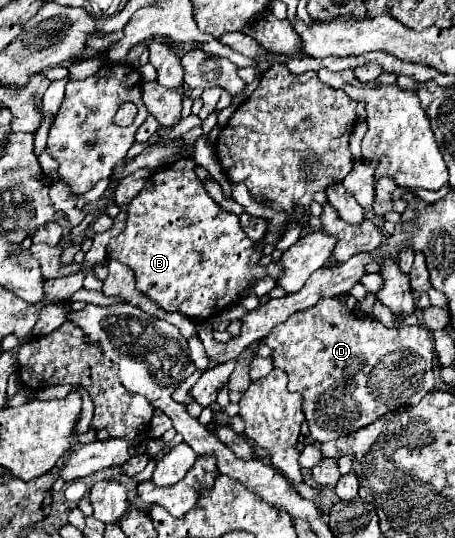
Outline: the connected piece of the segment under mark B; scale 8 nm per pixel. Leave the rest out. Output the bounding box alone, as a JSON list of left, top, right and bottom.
[108,160,282,320]

